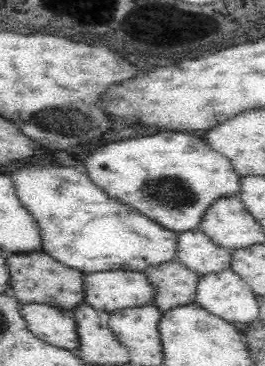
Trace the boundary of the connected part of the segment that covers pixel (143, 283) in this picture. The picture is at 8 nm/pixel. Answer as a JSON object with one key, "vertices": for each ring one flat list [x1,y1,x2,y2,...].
{"vertices":[[130,270,96,272,83,277,84,301,95,309,113,313,153,304,153,288,145,273]]}

